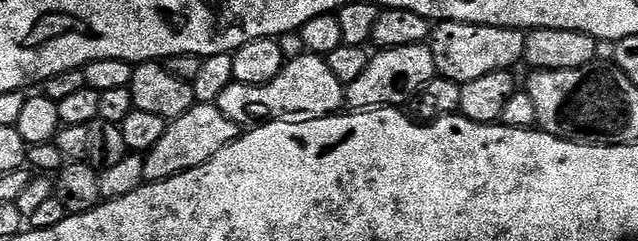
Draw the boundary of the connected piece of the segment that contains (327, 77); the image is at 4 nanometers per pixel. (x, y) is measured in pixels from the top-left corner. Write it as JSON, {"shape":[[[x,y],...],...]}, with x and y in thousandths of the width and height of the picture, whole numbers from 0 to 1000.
{"shape":[[[478,228],[450,257],[445,290],[429,328],[423,328],[423,344],[415,353],[367,344],[354,361],[354,378],[342,394],[337,436],[345,448],[348,477],[354,477],[354,494],[378,527],[389,527],[397,510],[466,519],[531,473],[541,448],[541,365],[542,357],[524,311],[524,295],[517,295],[509,241]]]}

